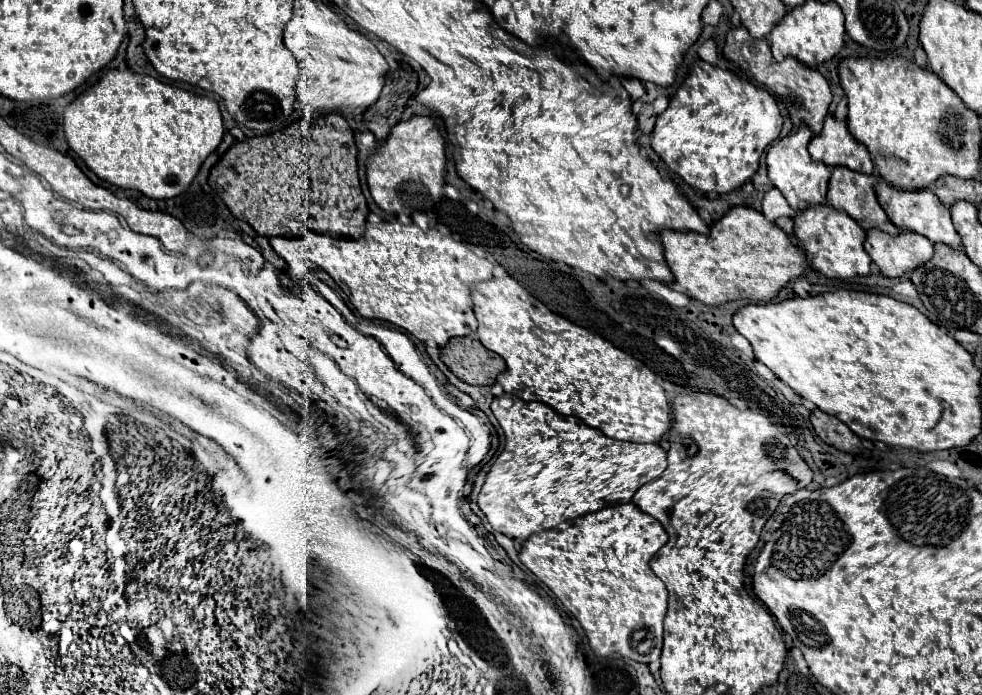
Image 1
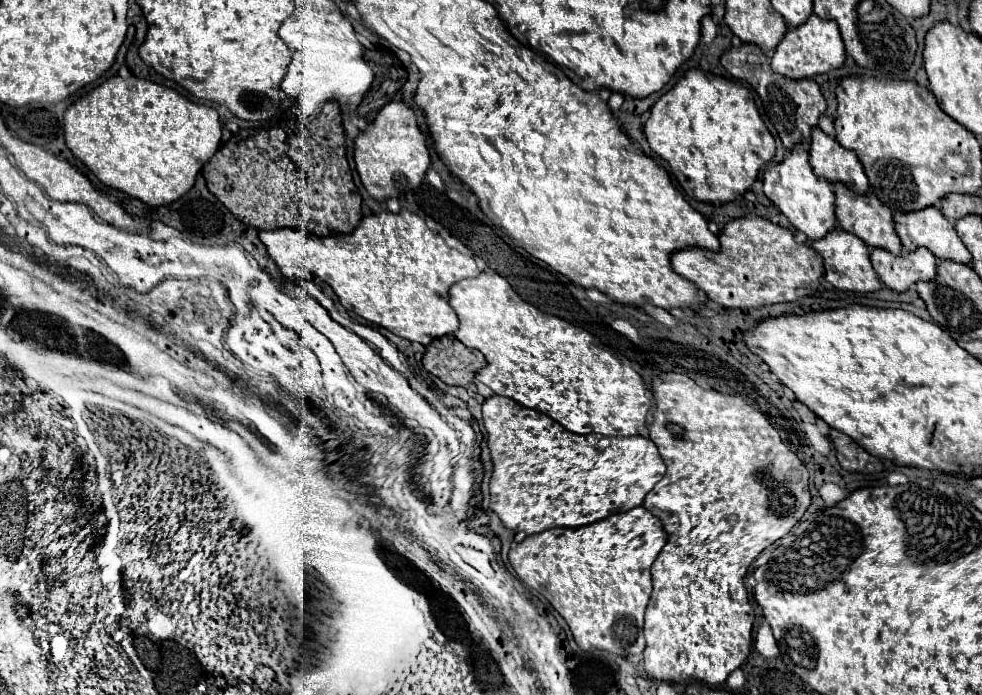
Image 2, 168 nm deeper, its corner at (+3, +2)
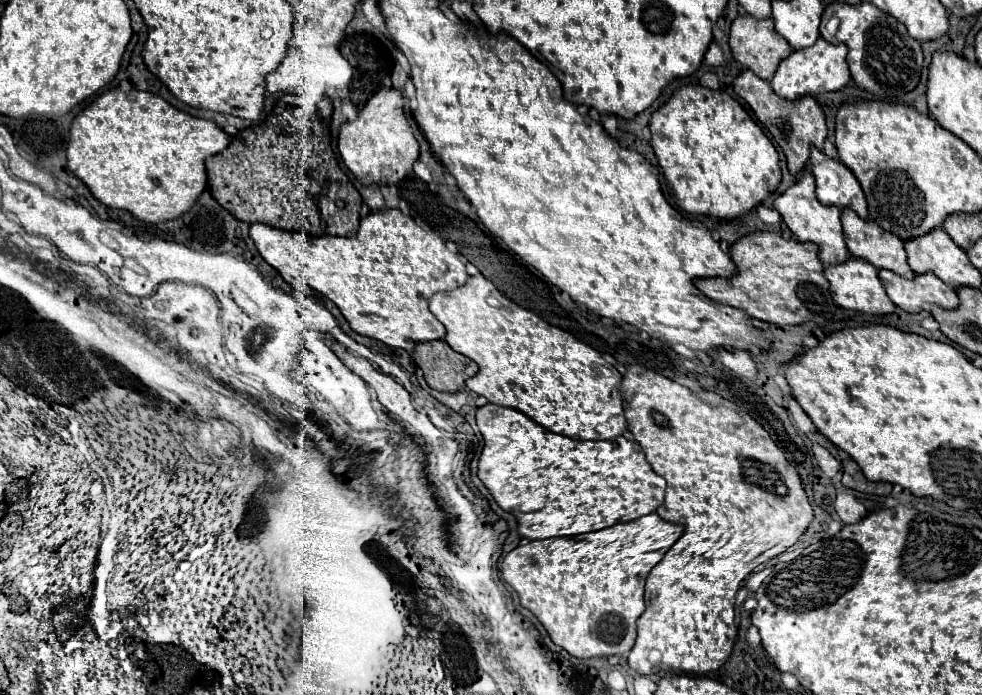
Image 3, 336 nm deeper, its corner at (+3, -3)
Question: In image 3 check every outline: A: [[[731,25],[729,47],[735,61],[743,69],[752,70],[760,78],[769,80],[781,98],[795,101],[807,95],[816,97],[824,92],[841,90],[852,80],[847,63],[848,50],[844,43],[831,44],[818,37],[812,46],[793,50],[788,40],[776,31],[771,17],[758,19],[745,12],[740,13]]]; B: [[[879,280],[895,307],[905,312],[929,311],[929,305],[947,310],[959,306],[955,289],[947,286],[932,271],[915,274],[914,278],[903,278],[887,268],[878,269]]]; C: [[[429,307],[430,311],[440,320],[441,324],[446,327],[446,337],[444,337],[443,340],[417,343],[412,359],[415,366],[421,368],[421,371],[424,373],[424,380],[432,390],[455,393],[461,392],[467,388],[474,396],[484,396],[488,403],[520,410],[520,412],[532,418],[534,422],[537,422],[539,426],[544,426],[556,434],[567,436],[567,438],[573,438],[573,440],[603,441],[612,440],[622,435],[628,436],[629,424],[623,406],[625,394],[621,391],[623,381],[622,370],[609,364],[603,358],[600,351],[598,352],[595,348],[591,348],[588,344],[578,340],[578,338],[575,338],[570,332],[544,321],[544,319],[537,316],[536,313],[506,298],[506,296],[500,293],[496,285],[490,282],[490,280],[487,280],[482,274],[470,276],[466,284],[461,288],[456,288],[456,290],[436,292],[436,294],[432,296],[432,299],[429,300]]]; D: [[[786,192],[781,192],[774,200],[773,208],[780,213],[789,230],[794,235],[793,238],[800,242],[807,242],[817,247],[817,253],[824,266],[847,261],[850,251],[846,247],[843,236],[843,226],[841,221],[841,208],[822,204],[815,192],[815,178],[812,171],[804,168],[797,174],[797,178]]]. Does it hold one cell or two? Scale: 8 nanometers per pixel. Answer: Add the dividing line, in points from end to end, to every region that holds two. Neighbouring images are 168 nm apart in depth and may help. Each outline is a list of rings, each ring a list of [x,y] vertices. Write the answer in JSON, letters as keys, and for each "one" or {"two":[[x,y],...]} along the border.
{"A":{"two":[[793,51],[777,64],[770,81]]},"B":"one","C":{"two":[[443,339],[456,351],[467,355],[478,367],[477,371],[465,383],[466,387]]},"D":"one"}

